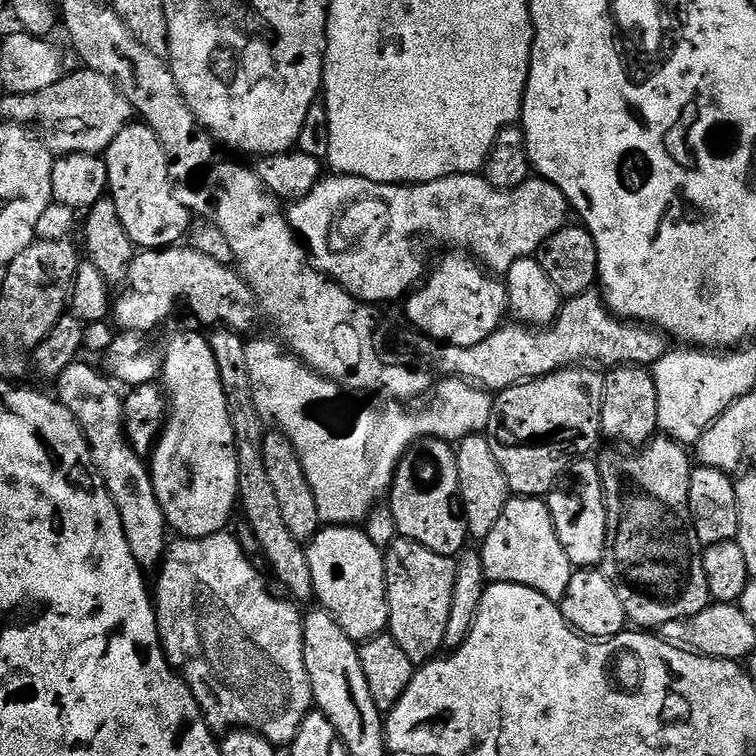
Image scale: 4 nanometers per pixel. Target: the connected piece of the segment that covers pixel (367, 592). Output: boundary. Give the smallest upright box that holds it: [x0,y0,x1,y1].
[307,526,388,642]

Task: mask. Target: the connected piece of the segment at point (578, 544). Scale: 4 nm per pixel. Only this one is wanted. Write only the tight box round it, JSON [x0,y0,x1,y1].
[546,458,606,570]

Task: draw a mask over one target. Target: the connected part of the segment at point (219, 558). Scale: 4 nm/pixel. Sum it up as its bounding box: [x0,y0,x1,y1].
[154,530,314,746]

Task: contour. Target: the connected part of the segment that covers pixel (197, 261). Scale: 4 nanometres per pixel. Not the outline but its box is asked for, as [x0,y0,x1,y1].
[114,246,258,334]

